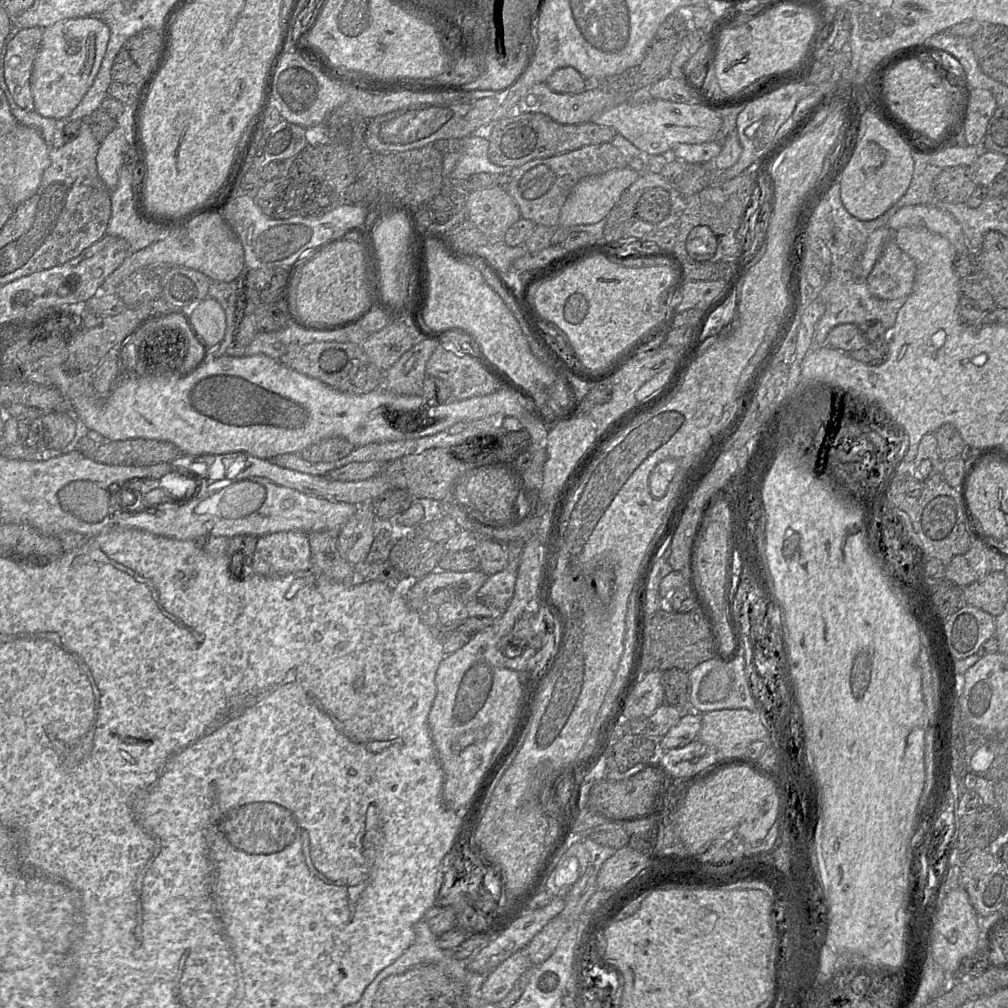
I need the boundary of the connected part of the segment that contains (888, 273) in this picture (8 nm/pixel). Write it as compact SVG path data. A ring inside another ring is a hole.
M891 239L884 246L866 282L873 296L895 300L911 293L915 277L915 261Z

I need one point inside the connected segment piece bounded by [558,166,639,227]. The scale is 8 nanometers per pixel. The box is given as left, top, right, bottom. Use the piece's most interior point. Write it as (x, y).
(591, 199)

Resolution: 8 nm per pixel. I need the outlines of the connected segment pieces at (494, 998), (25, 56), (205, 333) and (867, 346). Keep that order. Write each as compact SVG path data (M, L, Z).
M526 948L515 952L488 974L482 985L480 998L484 1002L497 1004L531 966Z
M41 27L20 30L8 42L4 57L6 85L16 104L26 111L34 110L30 78L43 31Z
M205 298L190 309L185 309L191 330L203 346L217 346L226 329L226 317L221 305L213 298Z
M851 323L834 327L828 334L827 345L846 351L853 359L867 365L881 365L888 357L888 338L868 342L858 325Z

